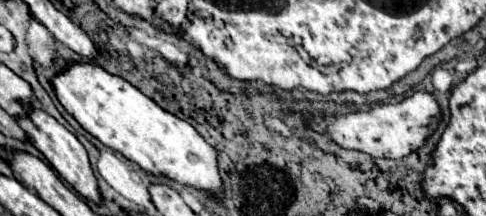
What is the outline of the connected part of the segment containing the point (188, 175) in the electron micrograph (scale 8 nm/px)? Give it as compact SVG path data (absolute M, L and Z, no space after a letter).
M74 63L52 77L52 87L62 107L98 141L138 163L152 175L166 175L194 189L206 189L212 195L222 193L216 167L216 151L186 121L158 107L150 97L126 79L104 71L94 63Z

